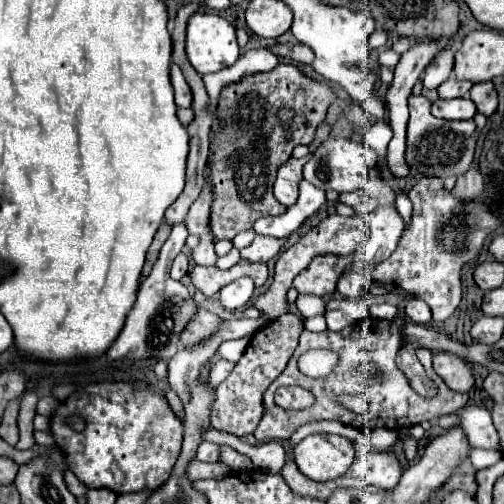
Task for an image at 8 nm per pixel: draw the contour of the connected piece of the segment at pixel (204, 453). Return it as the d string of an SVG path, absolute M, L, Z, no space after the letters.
M206 440L202 441L197 449L196 459L204 462L218 462L219 446Z

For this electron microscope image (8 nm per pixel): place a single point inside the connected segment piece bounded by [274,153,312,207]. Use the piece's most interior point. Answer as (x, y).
(290, 174)

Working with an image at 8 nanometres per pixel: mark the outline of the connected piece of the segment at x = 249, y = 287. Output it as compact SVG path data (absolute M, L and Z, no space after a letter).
M242 277L242 279L236 279L230 285L222 287L218 293L218 299L224 309L238 311L248 305L252 293L254 293L254 283L248 277Z

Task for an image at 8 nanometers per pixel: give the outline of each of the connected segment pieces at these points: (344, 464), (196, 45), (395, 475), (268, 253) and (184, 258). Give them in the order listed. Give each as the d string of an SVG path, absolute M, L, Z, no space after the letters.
M316 433L294 447L298 469L312 481L332 481L346 475L356 457L354 445L340 435Z
M194 13L188 21L186 53L200 75L222 71L240 57L236 29L216 13Z
M374 451L368 455L370 469L366 473L366 481L382 487L382 489L396 489L402 477L402 465L394 451Z
M256 235L256 239L242 249L242 259L246 261L252 261L252 263L266 263L268 259L272 259L280 249L282 245L288 241L286 239L276 239L276 237L262 237L262 235Z
M180 253L176 259L174 259L174 265L172 265L172 279L182 279L186 273L188 273L188 267L190 267L190 259L186 253Z

